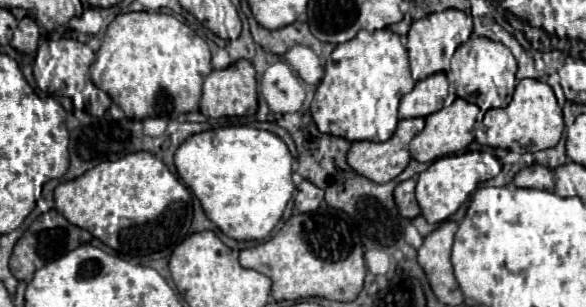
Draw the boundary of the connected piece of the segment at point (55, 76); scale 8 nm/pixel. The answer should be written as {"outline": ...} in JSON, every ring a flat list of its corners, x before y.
{"outline":[[41,38,36,51,33,75,37,80,37,86,45,94,55,98,67,96,77,110,84,109,85,102,85,110,91,112,91,116,103,116,111,106,111,98,107,92,97,88,90,78,89,69,93,60,95,60,95,52,87,44,81,44,73,38,61,38,61,40]]}

